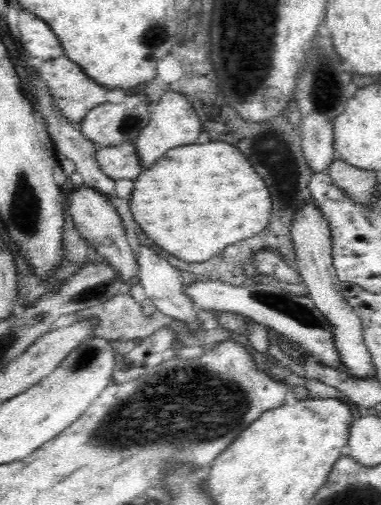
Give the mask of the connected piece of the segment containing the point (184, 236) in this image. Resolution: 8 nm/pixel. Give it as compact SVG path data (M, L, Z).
M226 142L170 149L158 164L133 179L130 210L144 234L164 250L198 266L226 246L250 238L270 222L272 200L246 156Z

